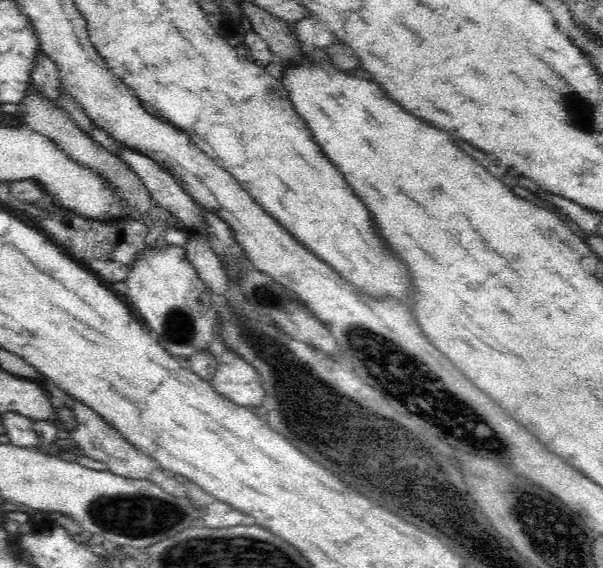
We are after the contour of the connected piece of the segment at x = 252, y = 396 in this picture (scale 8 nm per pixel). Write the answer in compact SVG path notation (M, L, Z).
M226 347L226 353L218 358L218 368L211 380L211 387L222 396L230 399L240 406L252 408L252 406L262 406L264 400L264 387L258 371L250 366L240 355L236 355L234 350Z

